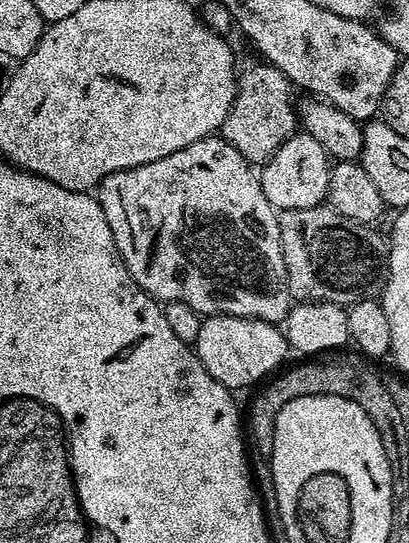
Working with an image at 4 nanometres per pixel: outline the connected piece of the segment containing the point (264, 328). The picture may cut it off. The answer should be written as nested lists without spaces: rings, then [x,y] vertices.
[[[235,315],[203,318],[196,350],[204,369],[208,369],[220,385],[231,389],[261,384],[267,377],[273,376],[287,362],[286,355],[291,354],[290,343],[281,326],[265,323],[263,319],[245,319]]]

